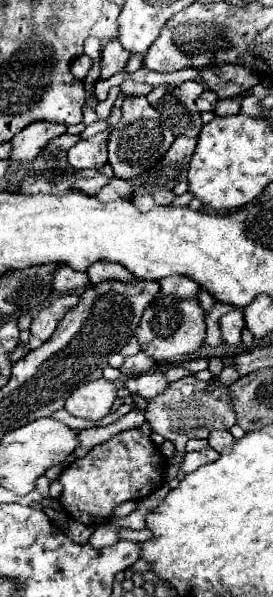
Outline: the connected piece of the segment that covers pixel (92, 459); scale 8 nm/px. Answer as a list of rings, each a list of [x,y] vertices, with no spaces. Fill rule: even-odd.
[[[148,423],[136,429],[126,429],[124,433],[92,447],[84,457],[66,467],[58,479],[64,487],[60,497],[64,511],[84,525],[98,527],[110,519],[110,513],[116,505],[124,501],[140,501],[156,491],[160,483],[166,481],[166,469],[170,461],[150,439],[150,435],[152,427]]]

